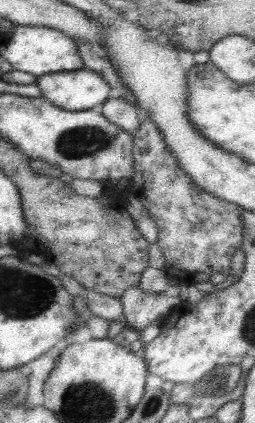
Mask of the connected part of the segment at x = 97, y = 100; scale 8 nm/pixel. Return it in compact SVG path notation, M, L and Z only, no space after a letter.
M85 67L39 76L36 85L41 89L42 98L67 111L101 106L114 94L102 74Z

